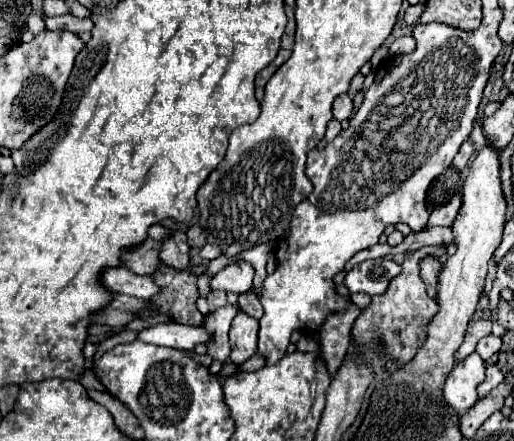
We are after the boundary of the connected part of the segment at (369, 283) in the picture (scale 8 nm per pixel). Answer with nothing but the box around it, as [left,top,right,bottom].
[344,258,402,296]

